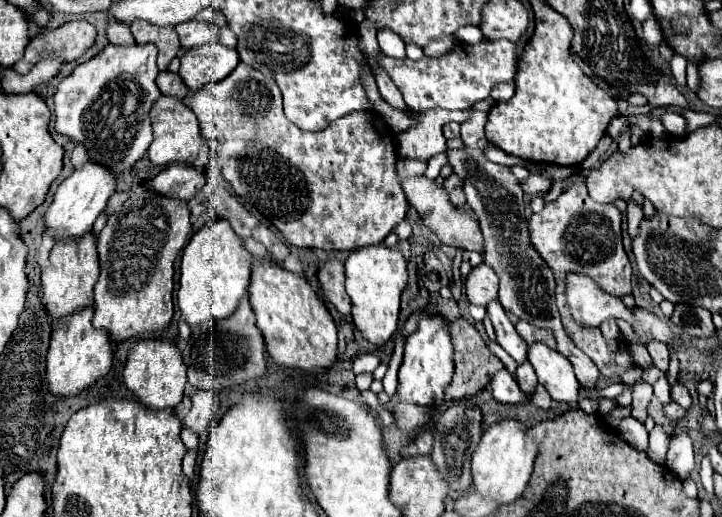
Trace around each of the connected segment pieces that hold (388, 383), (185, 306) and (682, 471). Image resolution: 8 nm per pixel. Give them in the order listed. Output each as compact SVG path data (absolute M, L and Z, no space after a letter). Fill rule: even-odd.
M390 363L388 371L386 371L384 379L382 379L384 391L386 391L388 395L394 395L394 393L396 393L396 387L398 387L398 369L400 369L400 365L396 365L396 363L392 365L392 363Z
M216 219L192 235L184 247L180 265L180 291L178 307L190 327L198 327L208 319L230 317L250 285L252 255L242 247L242 239L232 231L226 219Z
M686 433L672 435L668 457L666 457L666 467L680 481L690 479L690 473L694 471L694 451L692 451L692 441Z

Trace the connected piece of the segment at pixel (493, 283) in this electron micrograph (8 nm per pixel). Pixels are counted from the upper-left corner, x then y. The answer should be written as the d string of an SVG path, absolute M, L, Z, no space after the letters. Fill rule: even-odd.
M486 265L474 267L470 271L470 275L466 277L466 295L468 295L470 303L486 307L486 303L490 299L498 297L498 277L496 277L496 273Z

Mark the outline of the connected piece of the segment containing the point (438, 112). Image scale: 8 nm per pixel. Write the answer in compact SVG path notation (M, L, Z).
M434 107L428 111L406 109L406 115L410 115L414 123L408 131L396 135L398 153L408 159L424 161L446 149L446 139L442 135L442 127L446 123L462 123L468 119L468 111L448 111L442 107Z

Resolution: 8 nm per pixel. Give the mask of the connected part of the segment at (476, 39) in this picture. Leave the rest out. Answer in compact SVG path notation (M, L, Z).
M466 25L466 27L460 27L458 29L458 35L454 35L458 41L466 43L466 45L476 45L484 39L482 31L478 27L472 27L472 25Z

